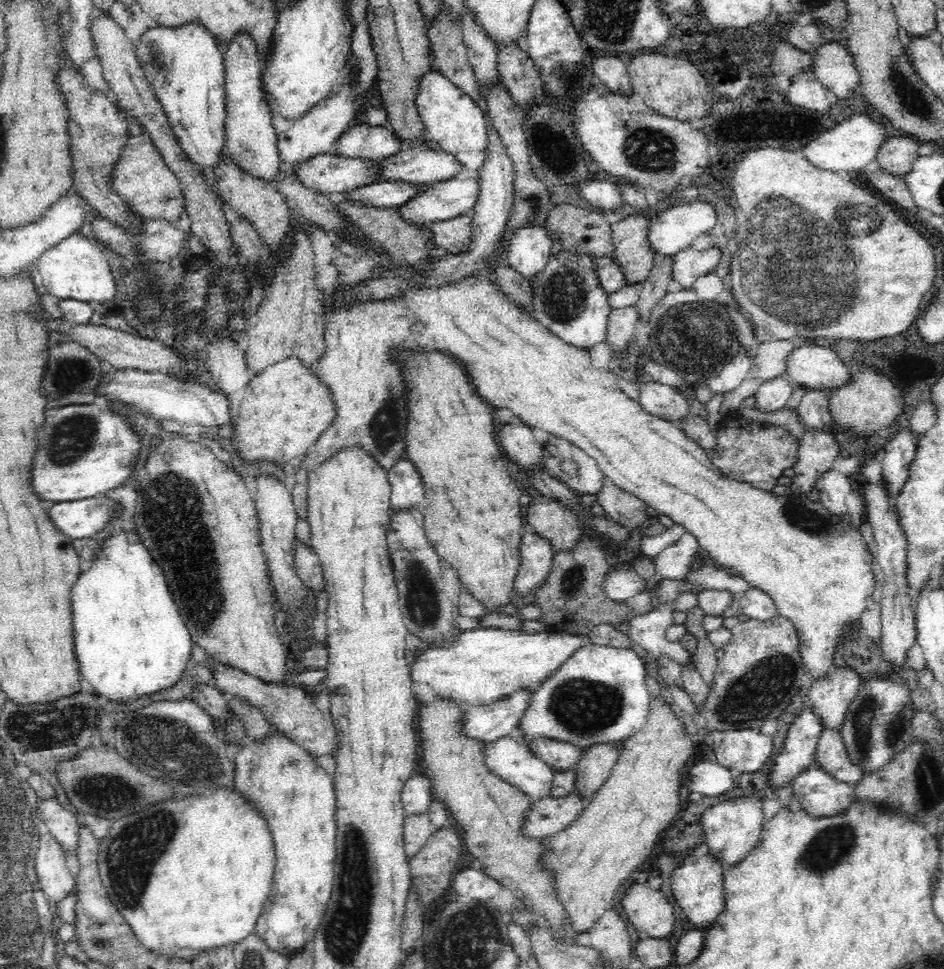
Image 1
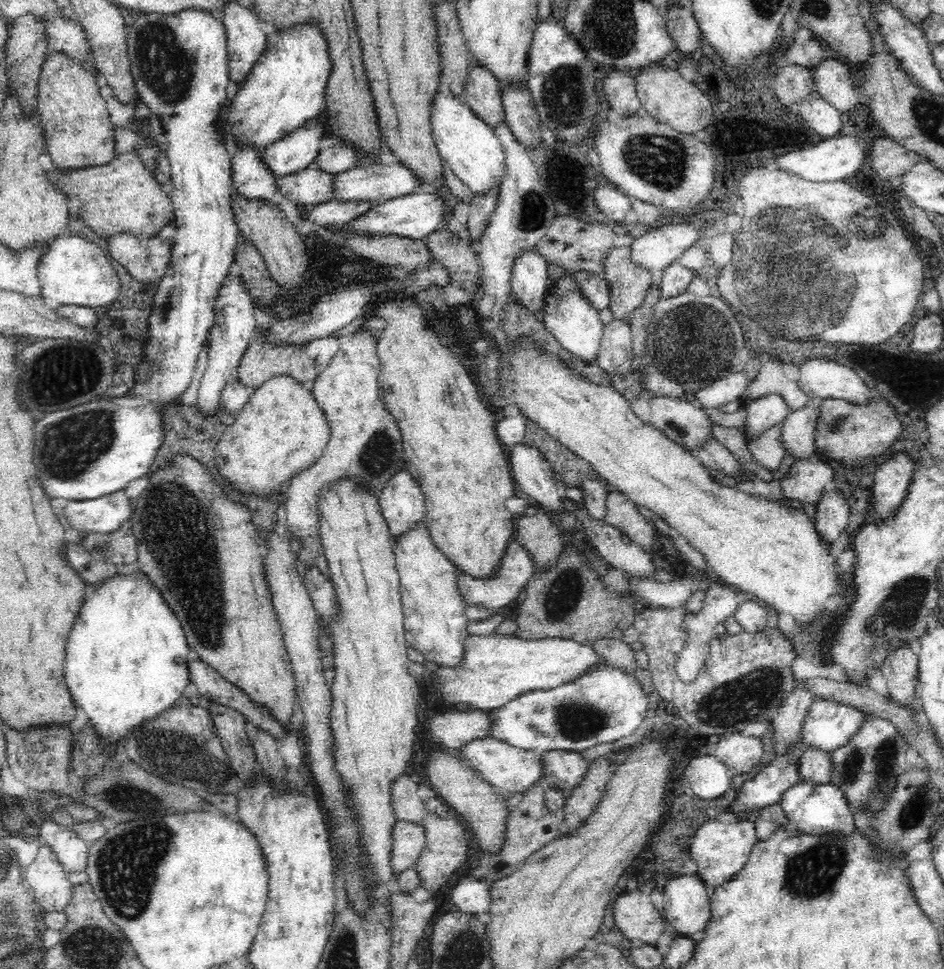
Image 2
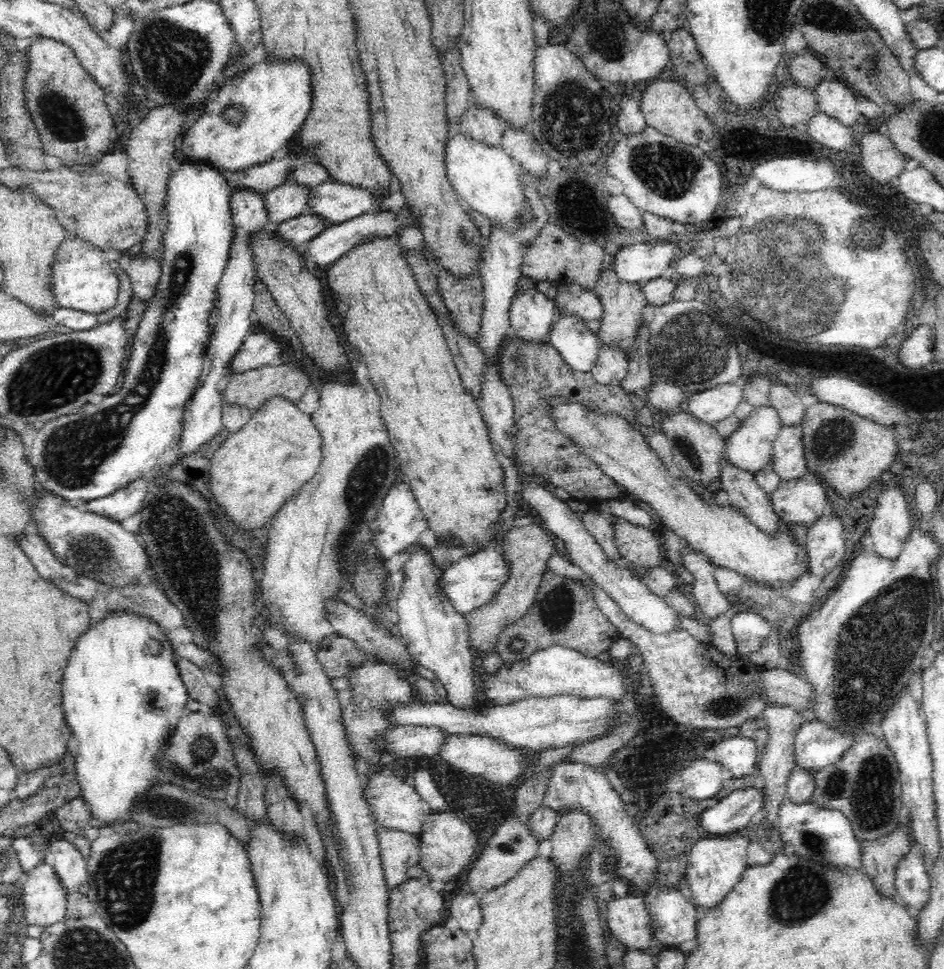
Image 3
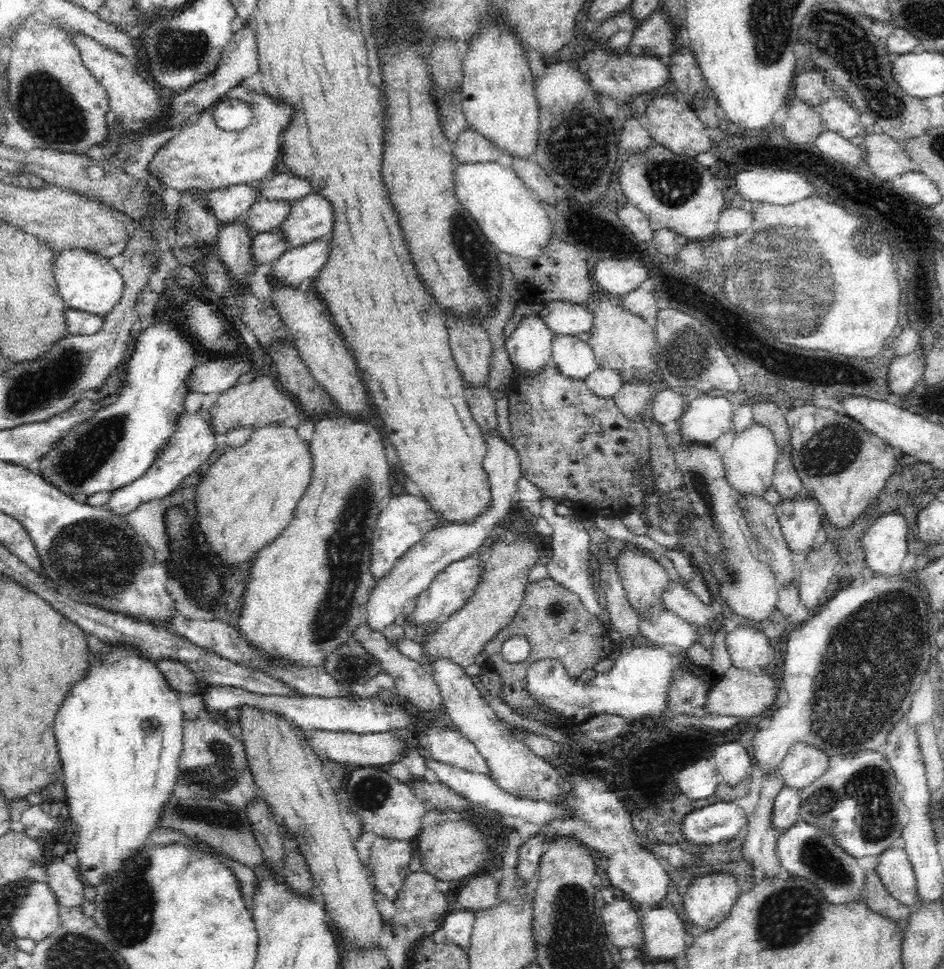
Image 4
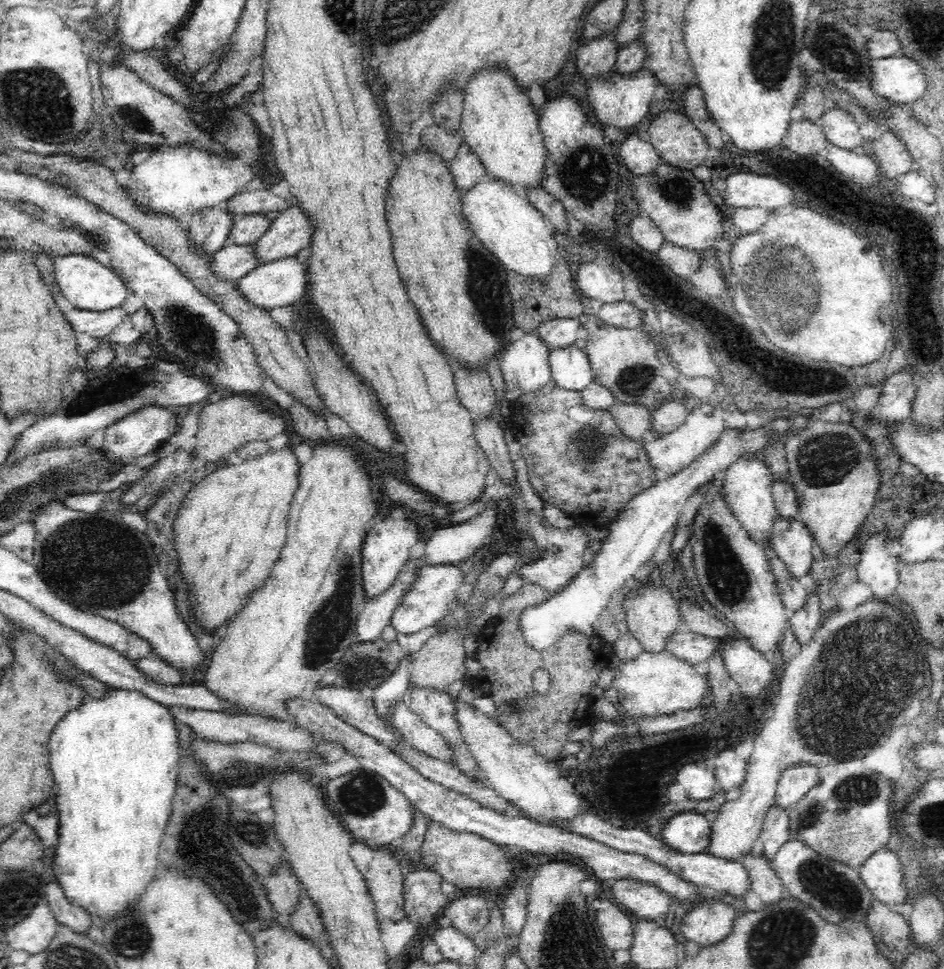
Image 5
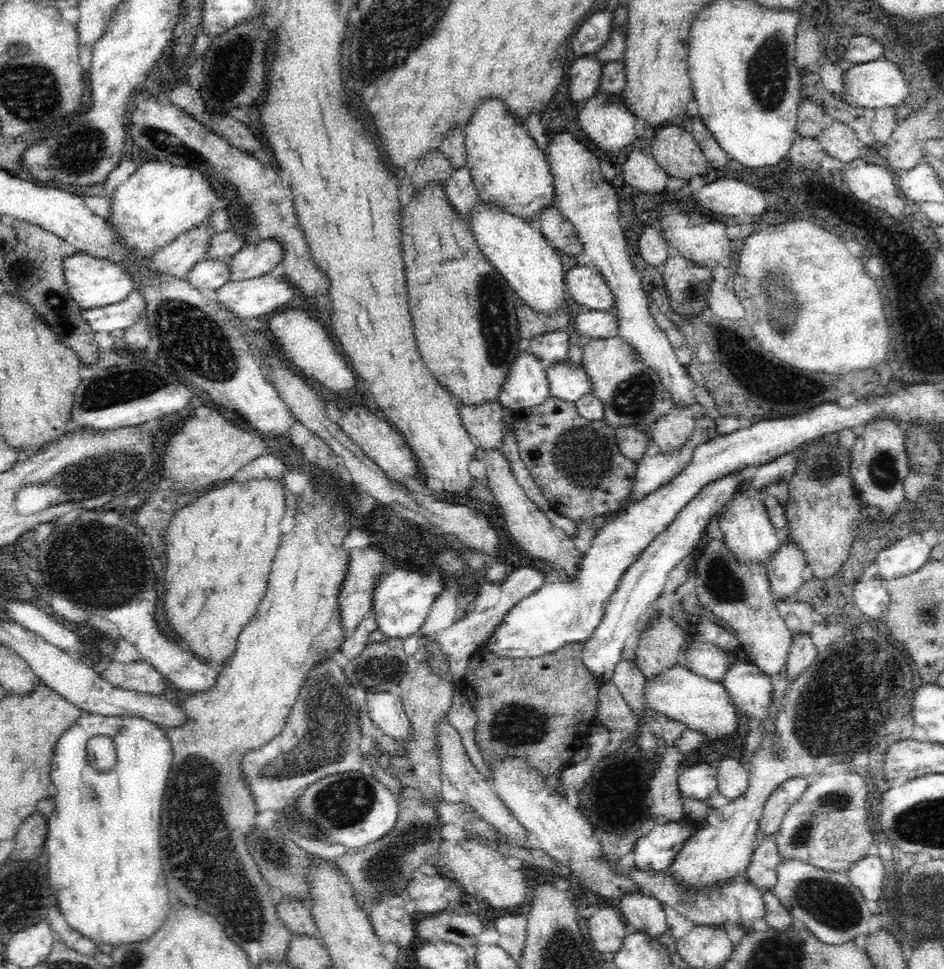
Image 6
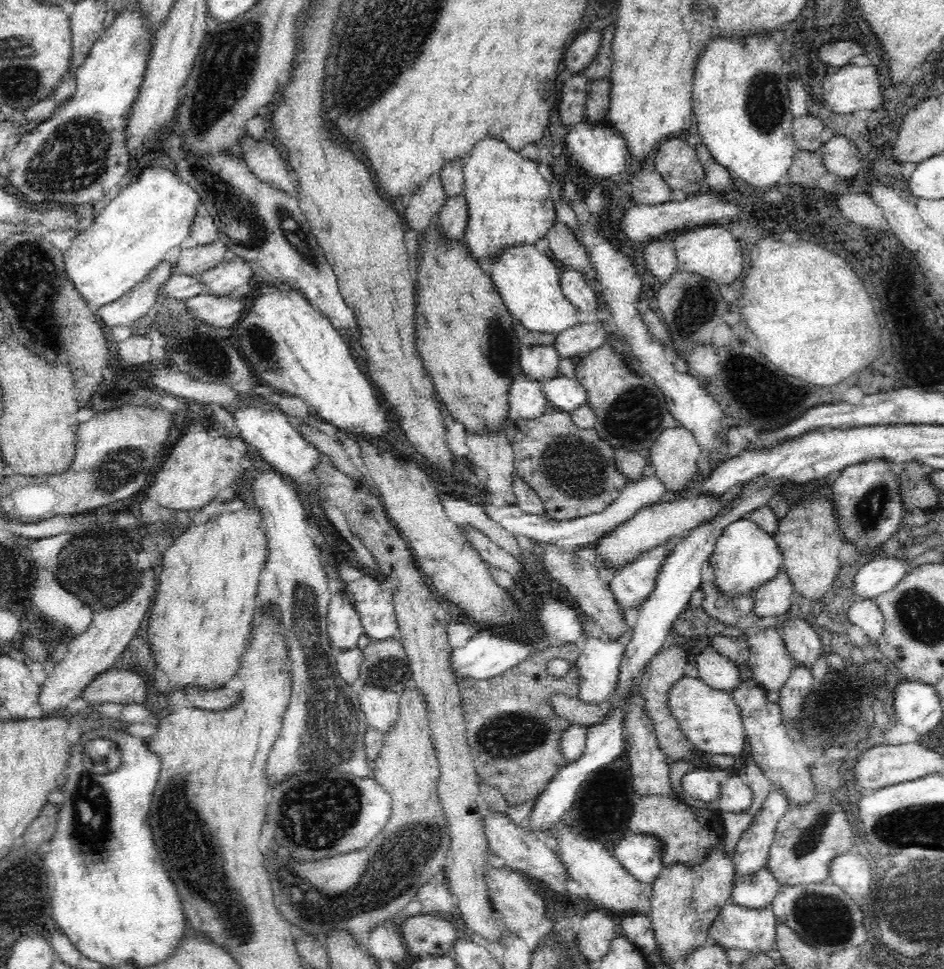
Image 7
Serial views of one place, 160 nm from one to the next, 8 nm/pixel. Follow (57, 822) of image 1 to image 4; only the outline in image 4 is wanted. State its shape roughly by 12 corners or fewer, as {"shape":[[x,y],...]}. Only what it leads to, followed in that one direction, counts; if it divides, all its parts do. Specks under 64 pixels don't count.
{"shape":[[73,855],[56,856],[47,869],[60,905],[80,907],[84,879]]}

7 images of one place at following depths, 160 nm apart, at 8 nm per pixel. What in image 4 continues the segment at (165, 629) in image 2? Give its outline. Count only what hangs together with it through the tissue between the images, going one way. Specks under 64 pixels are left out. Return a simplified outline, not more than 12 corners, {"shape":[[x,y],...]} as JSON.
{"shape":[[101,641],[55,718],[95,886],[150,843],[182,700],[138,643]]}

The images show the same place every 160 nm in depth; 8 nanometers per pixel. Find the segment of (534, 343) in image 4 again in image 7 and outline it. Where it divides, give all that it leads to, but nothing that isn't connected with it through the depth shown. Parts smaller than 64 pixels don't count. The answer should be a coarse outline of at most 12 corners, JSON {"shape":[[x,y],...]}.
{"shape":[[520,369],[509,387],[508,421],[540,416],[543,381]]}

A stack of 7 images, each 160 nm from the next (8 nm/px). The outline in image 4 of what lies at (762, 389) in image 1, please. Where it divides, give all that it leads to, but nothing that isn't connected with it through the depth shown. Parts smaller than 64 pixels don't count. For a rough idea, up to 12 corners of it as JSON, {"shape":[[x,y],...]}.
{"shape":[[754,421],[733,435],[726,477],[742,494],[772,485],[779,446]]}

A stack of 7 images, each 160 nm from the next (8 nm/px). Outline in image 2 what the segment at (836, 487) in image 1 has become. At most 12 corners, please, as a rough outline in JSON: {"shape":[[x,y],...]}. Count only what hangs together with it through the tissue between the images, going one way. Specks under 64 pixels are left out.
{"shape":[[840,490],[816,504],[816,529],[830,544],[848,524],[850,506]]}

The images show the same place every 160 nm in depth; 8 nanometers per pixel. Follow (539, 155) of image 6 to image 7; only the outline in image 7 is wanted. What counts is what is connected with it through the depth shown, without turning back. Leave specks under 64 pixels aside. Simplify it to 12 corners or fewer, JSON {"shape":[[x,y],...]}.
{"shape":[[502,135],[464,156],[440,231],[476,261],[544,245],[551,181]]}

